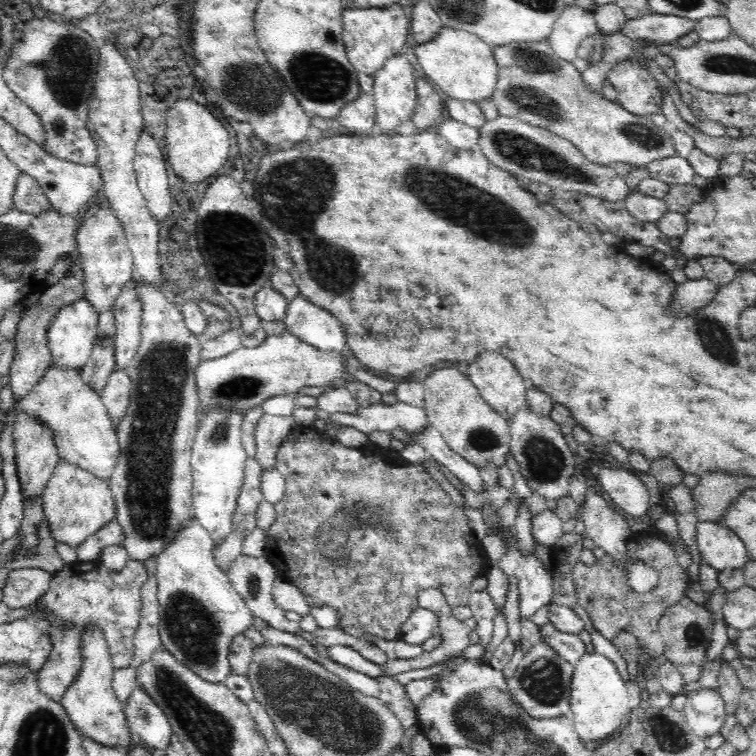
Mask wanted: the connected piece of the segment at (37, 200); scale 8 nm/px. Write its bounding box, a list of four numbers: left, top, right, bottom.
[13,172,50,215]

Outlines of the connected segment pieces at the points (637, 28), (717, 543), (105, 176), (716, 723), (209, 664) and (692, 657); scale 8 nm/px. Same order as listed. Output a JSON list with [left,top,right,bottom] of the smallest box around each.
[[621,13,696,44],[696,521,750,570],[86,41,167,290],[683,689,726,741],[157,518,253,684],[659,596,715,688]]

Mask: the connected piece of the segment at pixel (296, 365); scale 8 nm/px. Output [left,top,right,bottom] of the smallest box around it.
[196,330,353,414]

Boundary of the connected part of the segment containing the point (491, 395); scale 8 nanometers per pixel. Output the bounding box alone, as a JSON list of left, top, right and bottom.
[468,352,528,420]

